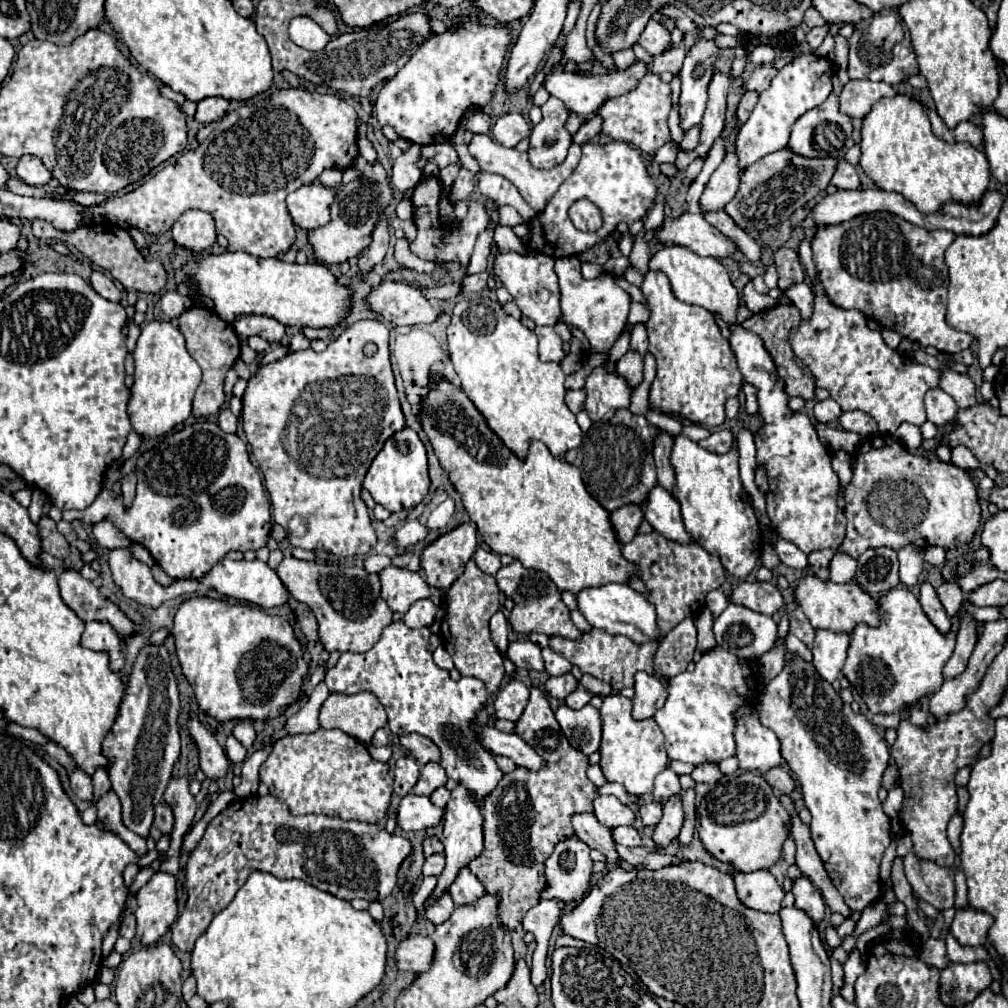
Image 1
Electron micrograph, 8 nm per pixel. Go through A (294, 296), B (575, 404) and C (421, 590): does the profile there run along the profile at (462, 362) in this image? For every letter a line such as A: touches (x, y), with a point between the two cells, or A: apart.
A: apart
B: touches (566, 404)
C: apart

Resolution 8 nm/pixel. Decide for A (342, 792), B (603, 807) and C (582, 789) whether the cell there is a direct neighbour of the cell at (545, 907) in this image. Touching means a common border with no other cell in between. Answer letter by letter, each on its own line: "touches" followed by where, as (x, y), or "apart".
A: apart
B: apart
C: touches (525, 914)

